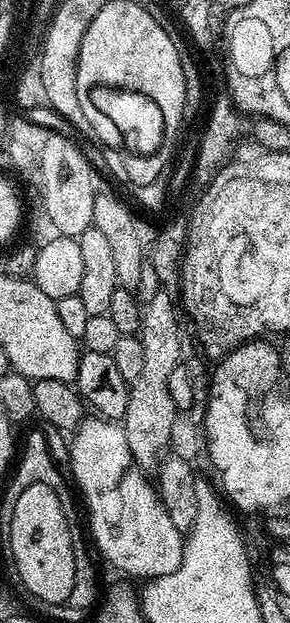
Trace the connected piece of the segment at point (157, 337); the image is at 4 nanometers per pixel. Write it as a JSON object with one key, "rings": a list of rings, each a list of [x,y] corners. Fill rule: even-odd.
{"rings":[[[154,291],[150,302],[145,302],[140,330],[144,343],[144,368],[140,379],[130,386],[128,411],[124,418],[133,464],[142,471],[149,471],[150,468],[153,470],[171,448],[170,436],[176,410],[172,403],[172,391],[168,391],[168,379],[172,379],[172,371],[176,371],[176,367],[182,361],[178,320],[180,314],[171,310],[170,301],[167,301],[160,291]]]}

